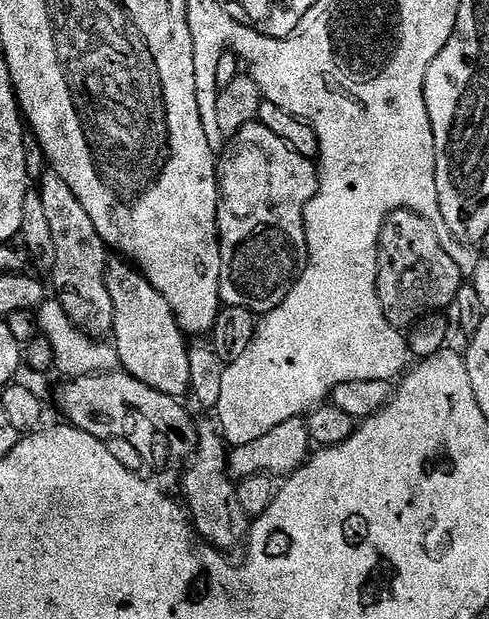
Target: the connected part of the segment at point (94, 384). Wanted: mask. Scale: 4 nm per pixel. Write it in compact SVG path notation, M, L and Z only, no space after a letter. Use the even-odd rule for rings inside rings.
M126 371L73 377L66 384L59 393L59 405L67 416L64 418L75 428L100 439L128 440L137 447L148 466L182 466L194 454L197 428L182 400L141 383Z

